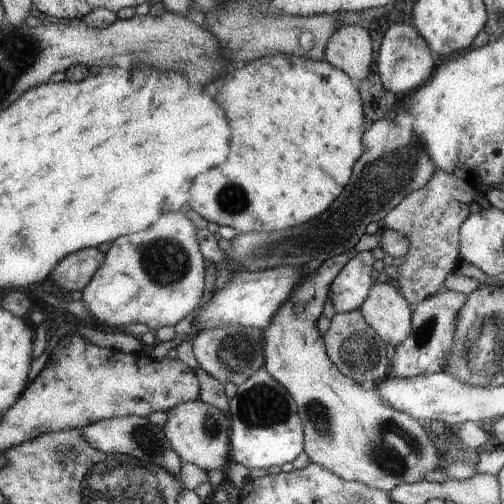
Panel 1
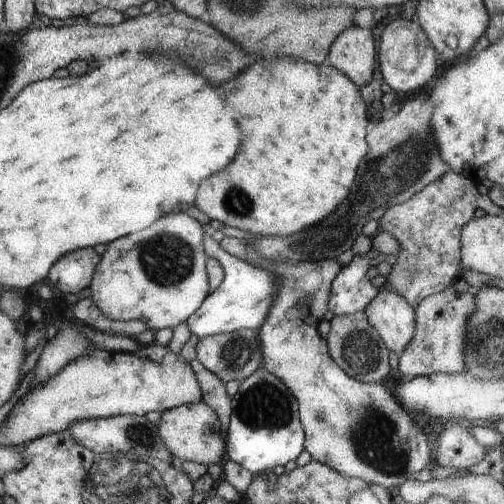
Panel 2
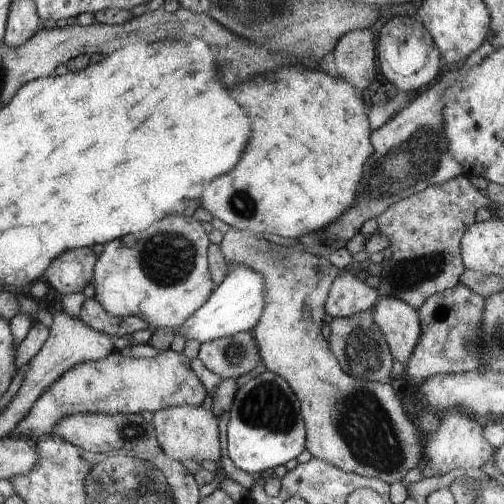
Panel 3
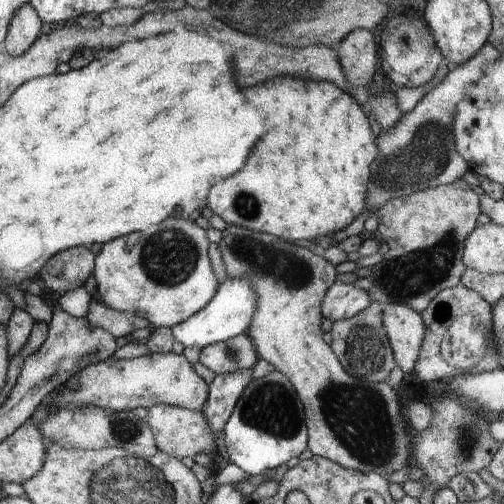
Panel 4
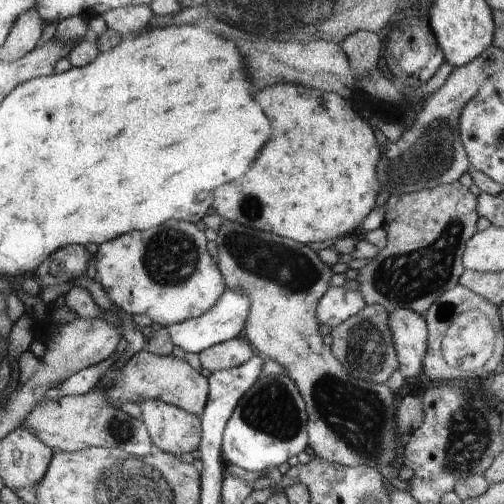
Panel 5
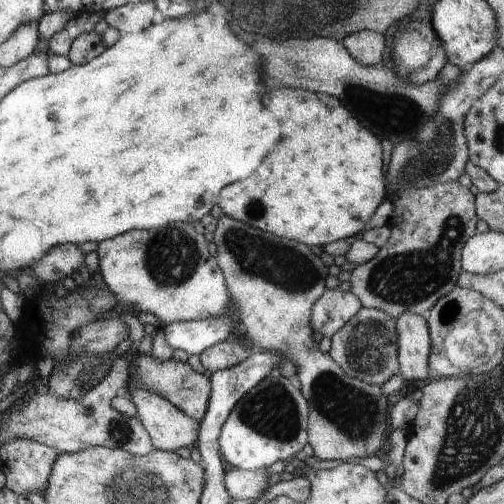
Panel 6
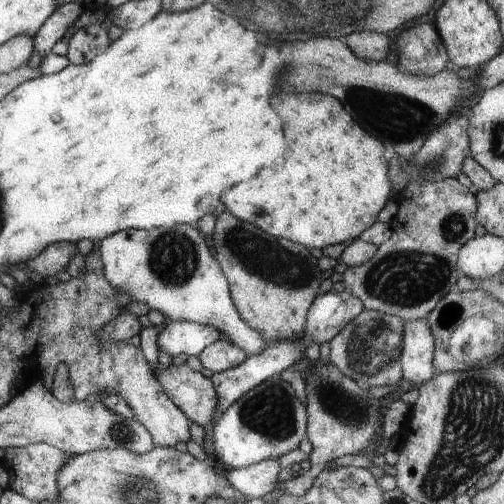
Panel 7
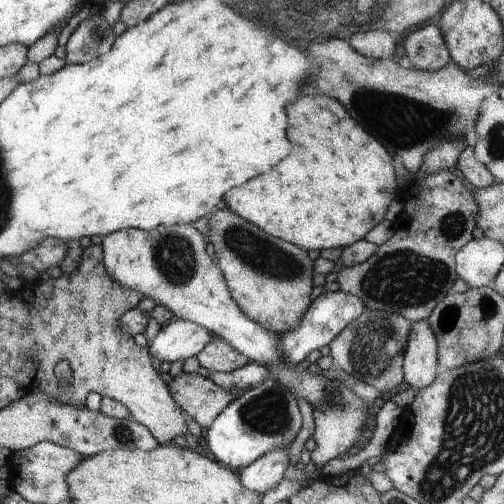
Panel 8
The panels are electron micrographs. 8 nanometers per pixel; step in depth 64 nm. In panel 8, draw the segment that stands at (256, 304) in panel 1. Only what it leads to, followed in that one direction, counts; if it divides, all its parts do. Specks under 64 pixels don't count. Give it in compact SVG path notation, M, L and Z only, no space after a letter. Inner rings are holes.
M175 318L173 322L165 324L149 342L149 354L153 354L153 358L161 364L171 364L175 360L185 362L187 358L197 356L211 340L213 334L203 326Z

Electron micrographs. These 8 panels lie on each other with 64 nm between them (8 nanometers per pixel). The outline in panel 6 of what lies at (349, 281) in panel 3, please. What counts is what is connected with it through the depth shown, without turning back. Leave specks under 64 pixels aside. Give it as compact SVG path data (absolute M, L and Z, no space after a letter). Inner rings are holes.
M325 290L311 308L311 328L323 338L331 338L361 308L363 306L353 292Z

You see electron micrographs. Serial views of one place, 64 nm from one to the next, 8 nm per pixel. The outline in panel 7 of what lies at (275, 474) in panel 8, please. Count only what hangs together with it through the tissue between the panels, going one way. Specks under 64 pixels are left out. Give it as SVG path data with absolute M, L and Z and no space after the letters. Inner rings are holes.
M269 458L241 470L227 470L227 476L239 494L247 496L249 500L261 500L267 492L273 492L277 488L279 470L279 458Z

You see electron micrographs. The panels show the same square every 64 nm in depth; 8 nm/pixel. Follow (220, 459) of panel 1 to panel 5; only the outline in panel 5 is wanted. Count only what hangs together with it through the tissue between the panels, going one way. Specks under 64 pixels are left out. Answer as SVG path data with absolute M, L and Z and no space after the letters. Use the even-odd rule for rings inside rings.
M161 400L137 402L141 420L153 442L153 450L179 454L191 452L201 444L201 418Z

